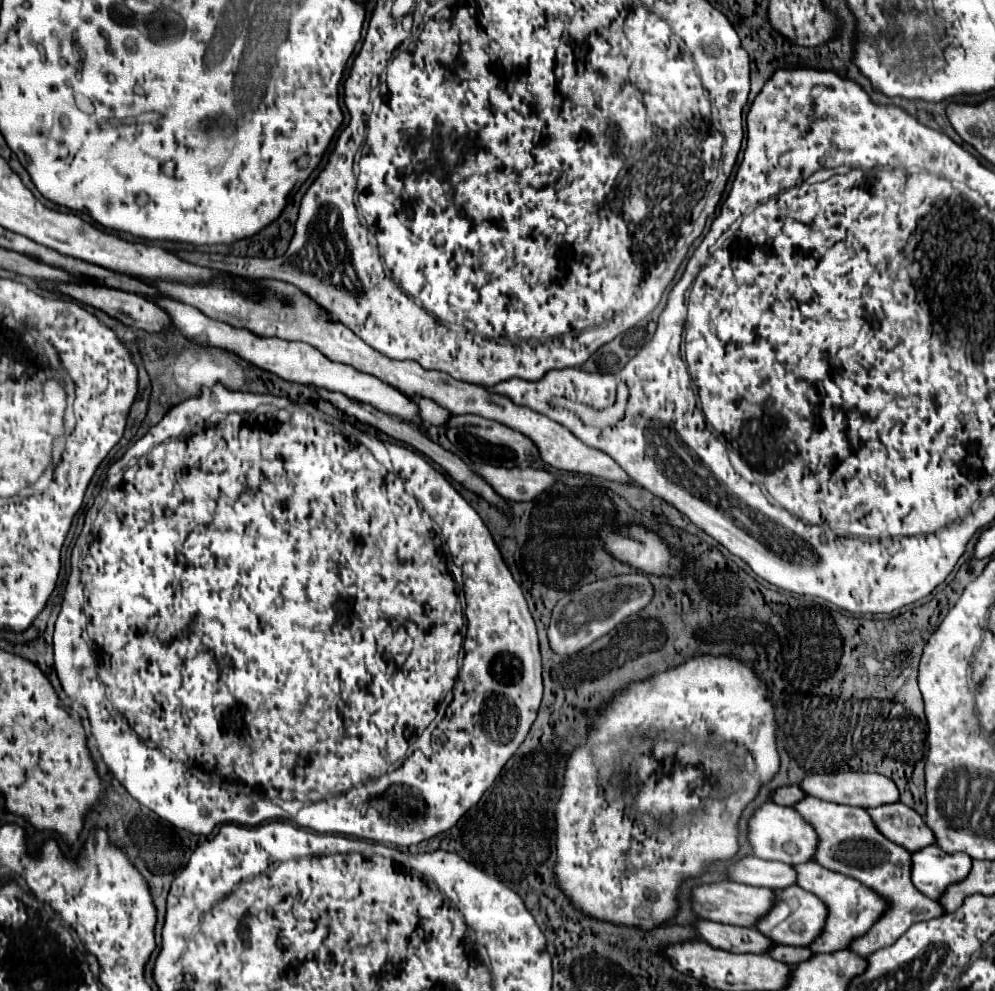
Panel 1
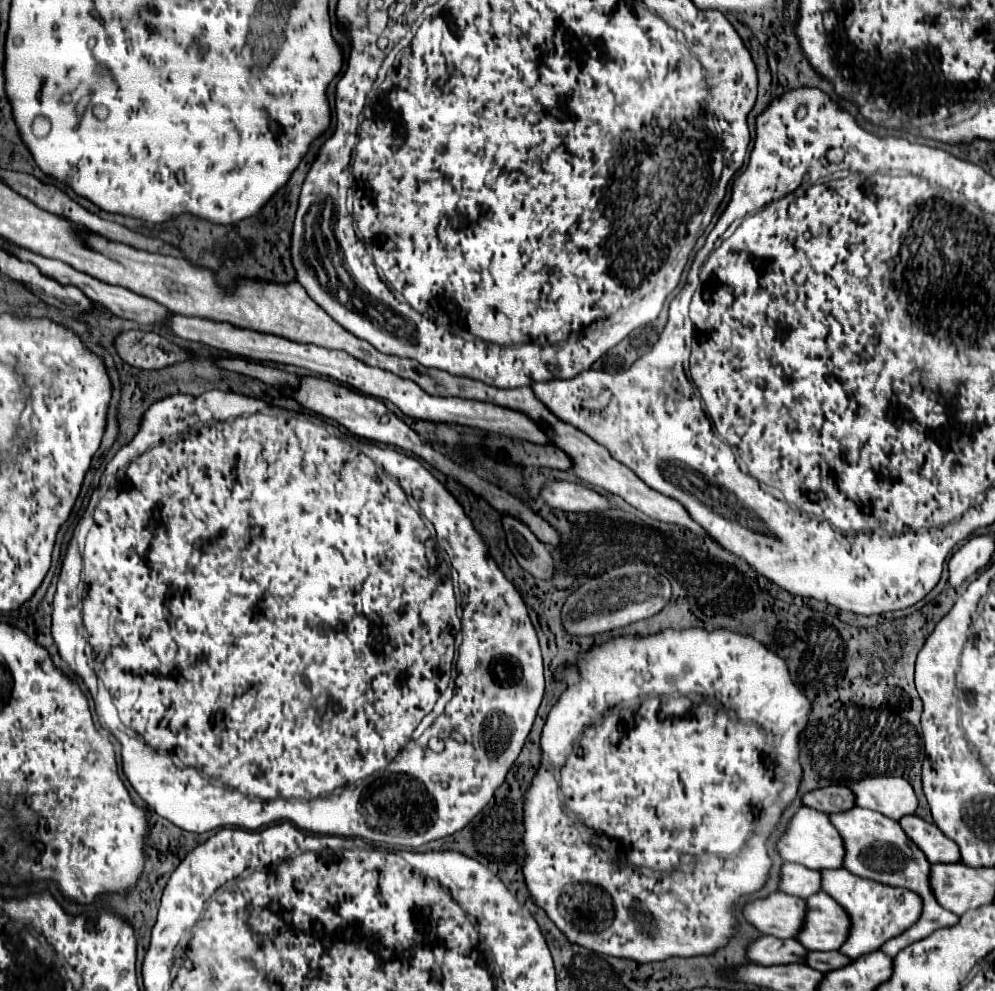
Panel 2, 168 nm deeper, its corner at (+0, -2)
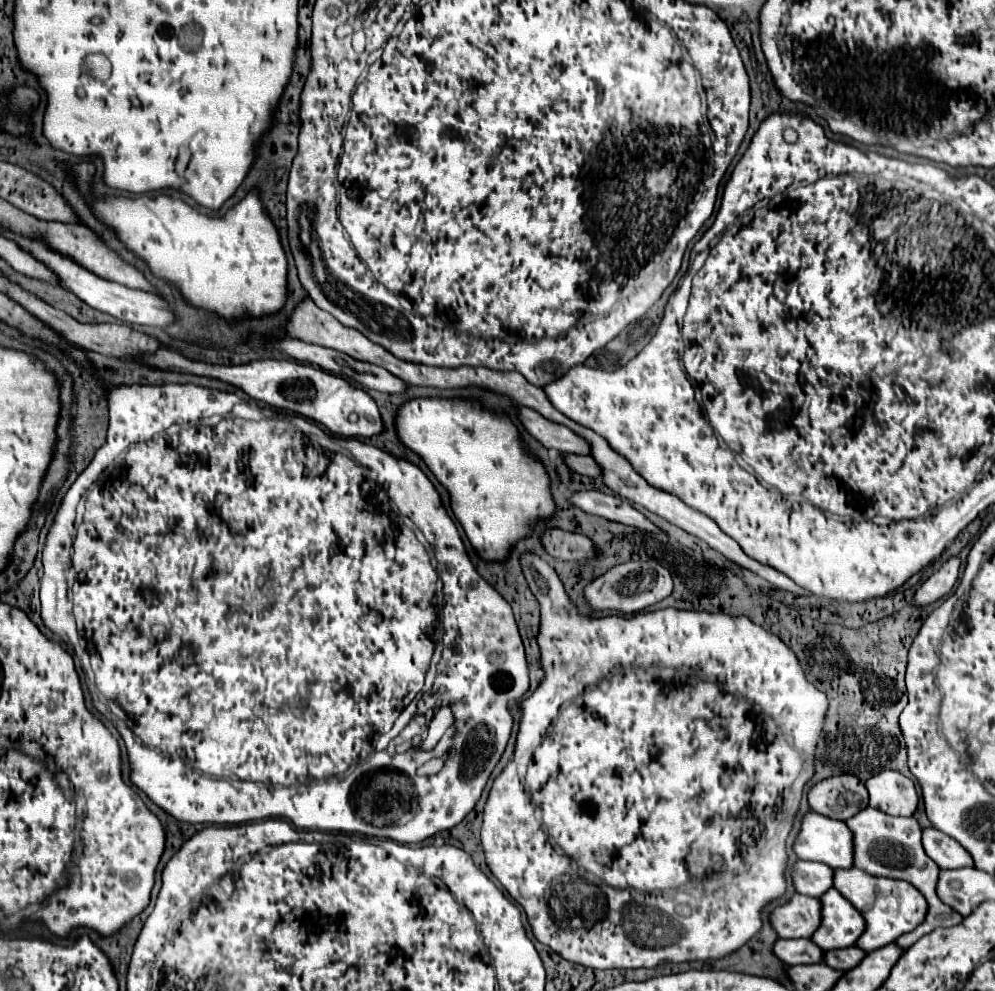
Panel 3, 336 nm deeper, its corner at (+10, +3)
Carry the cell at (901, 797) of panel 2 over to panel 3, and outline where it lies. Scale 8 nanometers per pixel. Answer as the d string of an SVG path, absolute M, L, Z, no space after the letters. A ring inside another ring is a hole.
M885 771L865 781L869 805L895 817L911 817L917 809L917 791L911 779L897 771Z

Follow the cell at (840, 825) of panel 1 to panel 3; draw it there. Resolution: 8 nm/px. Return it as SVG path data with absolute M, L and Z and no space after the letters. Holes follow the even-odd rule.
M865 807L861 813L857 813L857 817L851 817L847 821L847 827L853 833L853 865L855 867L867 871L869 875L909 881L929 901L929 915L925 917L925 921L917 929L897 937L897 941L895 941L897 947L907 949L917 939L921 939L923 935L931 933L937 927L953 927L953 925L963 921L963 917L957 911L953 911L951 907L943 905L939 901L937 893L935 893L939 867L925 855L923 845L921 845L921 827L913 817L907 817L907 819L891 817L891 815L885 815L885 813L877 811L877 809L873 809L873 807Z

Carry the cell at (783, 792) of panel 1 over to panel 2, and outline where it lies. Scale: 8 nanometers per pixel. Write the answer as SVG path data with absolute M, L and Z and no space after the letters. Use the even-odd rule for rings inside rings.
M825 786L803 796L803 804L823 814L837 814L855 808L855 794L849 786Z

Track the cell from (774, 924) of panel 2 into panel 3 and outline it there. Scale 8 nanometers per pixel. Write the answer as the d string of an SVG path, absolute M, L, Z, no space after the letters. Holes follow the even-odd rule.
M795 893L785 905L771 911L769 921L779 937L811 937L821 921L821 901Z

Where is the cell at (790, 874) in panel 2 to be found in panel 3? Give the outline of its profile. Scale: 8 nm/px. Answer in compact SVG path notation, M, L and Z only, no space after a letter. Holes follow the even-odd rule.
M797 861L791 869L791 881L797 893L821 897L833 887L833 869L815 861Z

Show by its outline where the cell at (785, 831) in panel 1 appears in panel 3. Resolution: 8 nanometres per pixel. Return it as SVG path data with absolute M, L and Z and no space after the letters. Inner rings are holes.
M807 811L801 819L793 851L799 859L819 861L833 869L847 869L853 865L853 835L843 821Z

